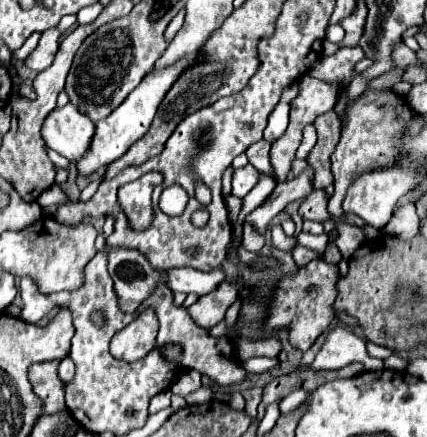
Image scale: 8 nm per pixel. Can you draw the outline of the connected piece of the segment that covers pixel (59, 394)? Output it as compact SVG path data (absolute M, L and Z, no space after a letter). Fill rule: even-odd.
M46 361L30 365L28 381L32 383L34 393L42 401L42 415L60 413L66 409L64 405L64 383L58 379L58 361Z

